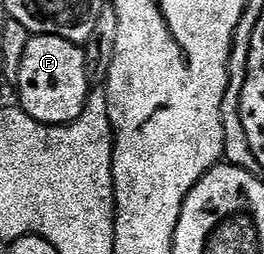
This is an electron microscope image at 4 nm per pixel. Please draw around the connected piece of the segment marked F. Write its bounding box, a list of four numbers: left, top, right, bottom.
[17,35,87,124]

